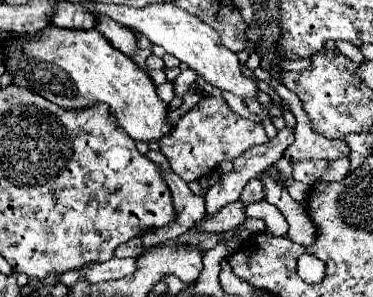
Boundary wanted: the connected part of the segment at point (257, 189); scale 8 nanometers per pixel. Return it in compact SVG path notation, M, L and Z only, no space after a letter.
M252 178L252 180L244 186L244 192L242 192L240 200L244 200L246 204L264 200L264 182L262 182L260 178Z

